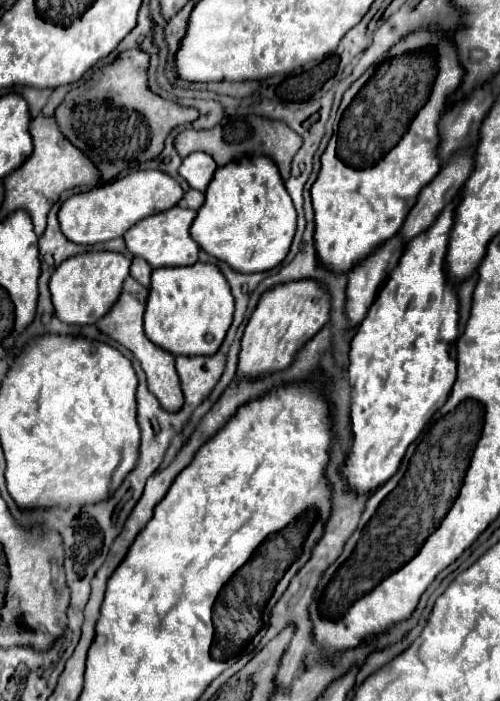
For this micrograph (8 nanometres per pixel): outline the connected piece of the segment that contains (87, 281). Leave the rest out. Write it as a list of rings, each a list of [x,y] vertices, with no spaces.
[[[116,251],[84,253],[64,261],[64,265],[56,267],[50,277],[50,293],[58,319],[70,325],[88,325],[104,317],[120,295],[122,283],[128,277],[128,269],[130,259]]]

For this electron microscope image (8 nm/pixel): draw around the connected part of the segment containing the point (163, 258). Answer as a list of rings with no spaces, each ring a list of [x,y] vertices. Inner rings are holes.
[[[172,207],[168,211],[150,215],[136,225],[132,225],[124,233],[124,241],[128,251],[134,257],[146,259],[154,269],[156,267],[176,267],[176,265],[192,265],[198,261],[198,245],[190,237],[190,225],[196,217],[196,211],[192,209],[182,209],[182,207]]]

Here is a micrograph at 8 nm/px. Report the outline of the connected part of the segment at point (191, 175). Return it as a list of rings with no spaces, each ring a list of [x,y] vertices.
[[[202,151],[190,153],[186,159],[182,159],[182,165],[180,165],[180,175],[188,181],[188,185],[192,189],[198,189],[202,193],[206,191],[208,183],[212,181],[214,171],[216,171],[214,159]]]

